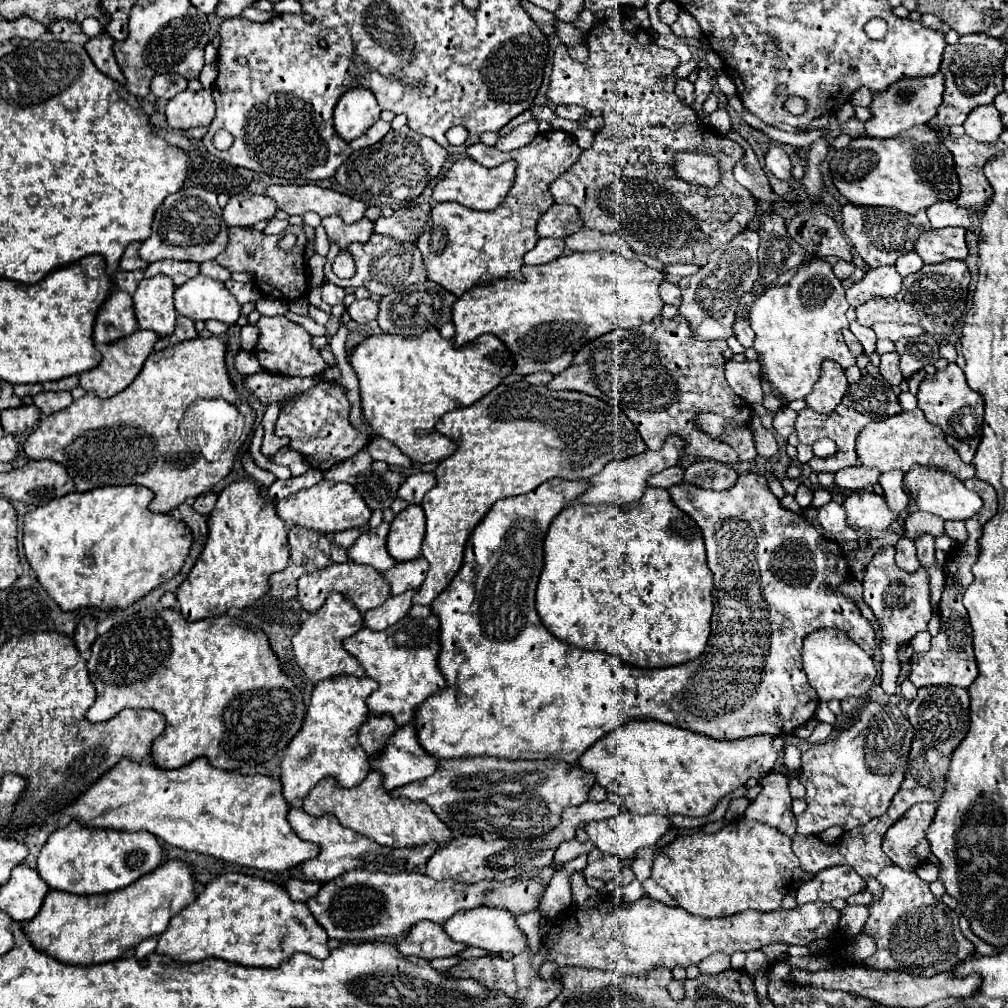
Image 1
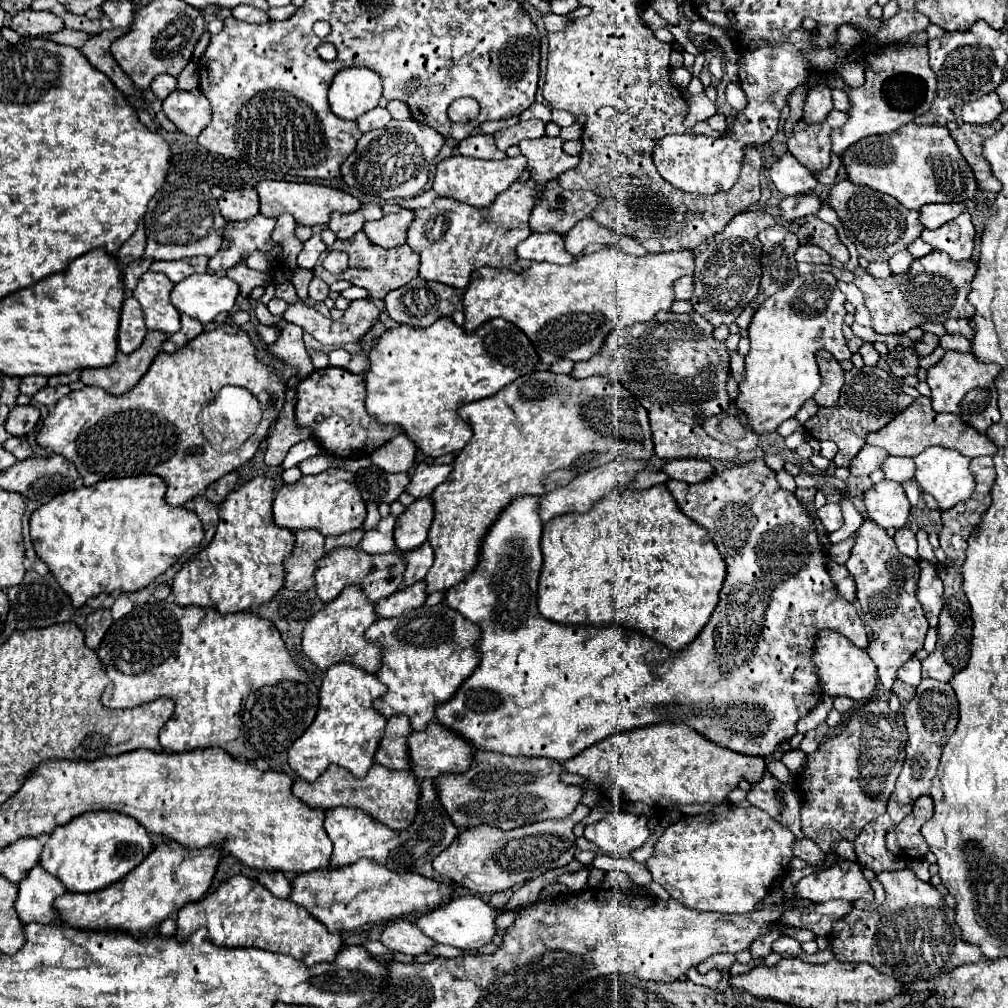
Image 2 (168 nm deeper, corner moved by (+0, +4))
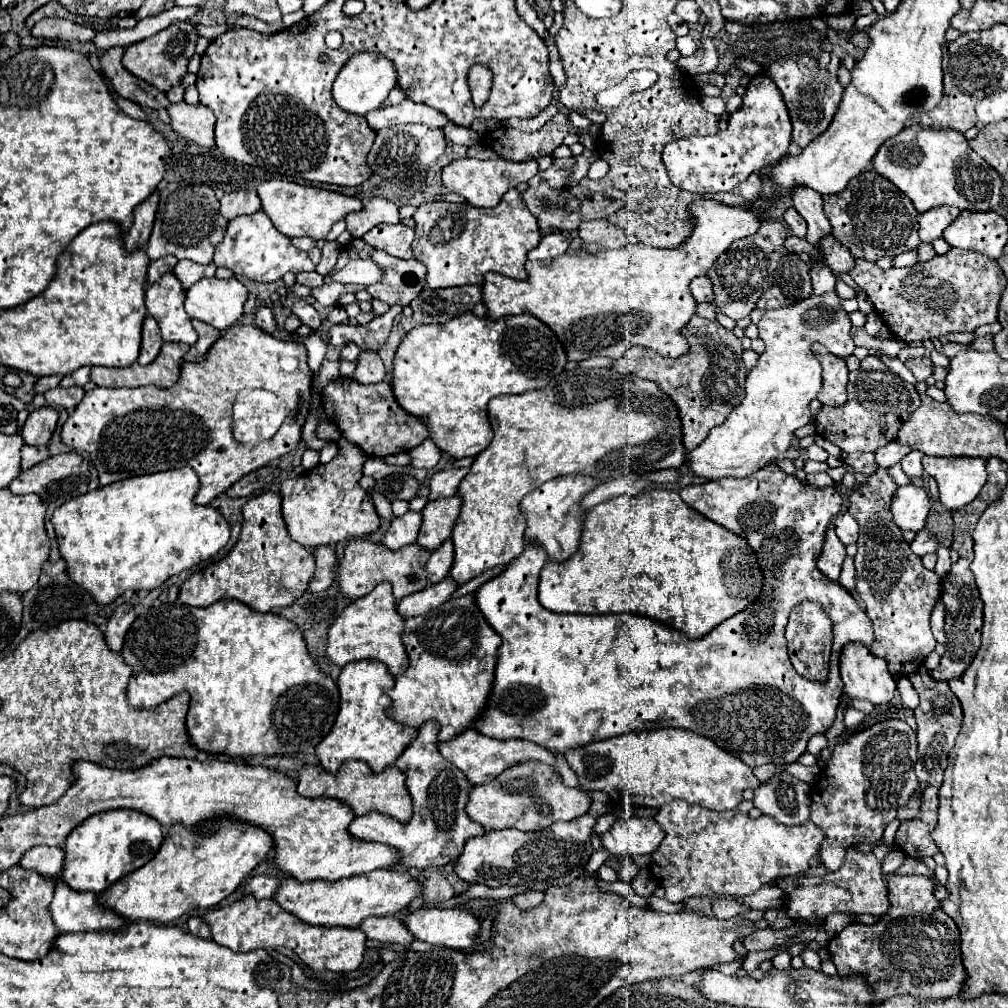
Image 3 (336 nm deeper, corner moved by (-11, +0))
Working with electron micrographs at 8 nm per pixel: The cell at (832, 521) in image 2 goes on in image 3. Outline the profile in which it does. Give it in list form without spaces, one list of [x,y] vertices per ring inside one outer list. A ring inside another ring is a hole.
[[[843,512],[839,514],[835,520],[833,520],[833,526],[835,526],[835,532],[839,536],[839,540],[847,546],[847,544],[855,544],[857,542],[857,522],[851,514]]]

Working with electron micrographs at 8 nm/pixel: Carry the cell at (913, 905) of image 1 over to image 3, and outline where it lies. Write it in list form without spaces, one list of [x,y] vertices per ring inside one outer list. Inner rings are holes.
[[[891,874],[887,876],[887,888],[889,888],[889,902],[891,908],[887,914],[883,914],[875,924],[849,924],[845,926],[831,942],[829,952],[831,960],[837,966],[837,974],[841,978],[845,976],[863,976],[873,990],[873,1002],[881,1004],[891,996],[899,994],[911,994],[915,998],[927,1000],[927,998],[951,998],[957,996],[963,980],[965,970],[961,962],[961,948],[959,948],[959,928],[957,924],[941,910],[941,902],[933,896],[933,882],[927,876],[899,876]]]

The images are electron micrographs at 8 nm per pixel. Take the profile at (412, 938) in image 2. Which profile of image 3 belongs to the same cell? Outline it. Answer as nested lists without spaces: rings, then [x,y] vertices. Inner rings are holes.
[[[395,916],[385,918],[367,918],[359,928],[367,934],[369,940],[377,940],[381,944],[411,944],[413,936],[403,926],[403,922]]]

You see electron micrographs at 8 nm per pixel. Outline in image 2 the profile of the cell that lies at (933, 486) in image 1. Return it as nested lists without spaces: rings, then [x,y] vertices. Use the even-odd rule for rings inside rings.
[[[932,446],[924,452],[920,452],[916,458],[916,482],[922,488],[922,492],[928,492],[934,496],[934,500],[938,502],[938,506],[942,510],[950,510],[960,502],[966,502],[972,494],[974,494],[974,478],[968,470],[970,460],[966,456],[962,456],[956,450],[946,450],[940,446]]]

